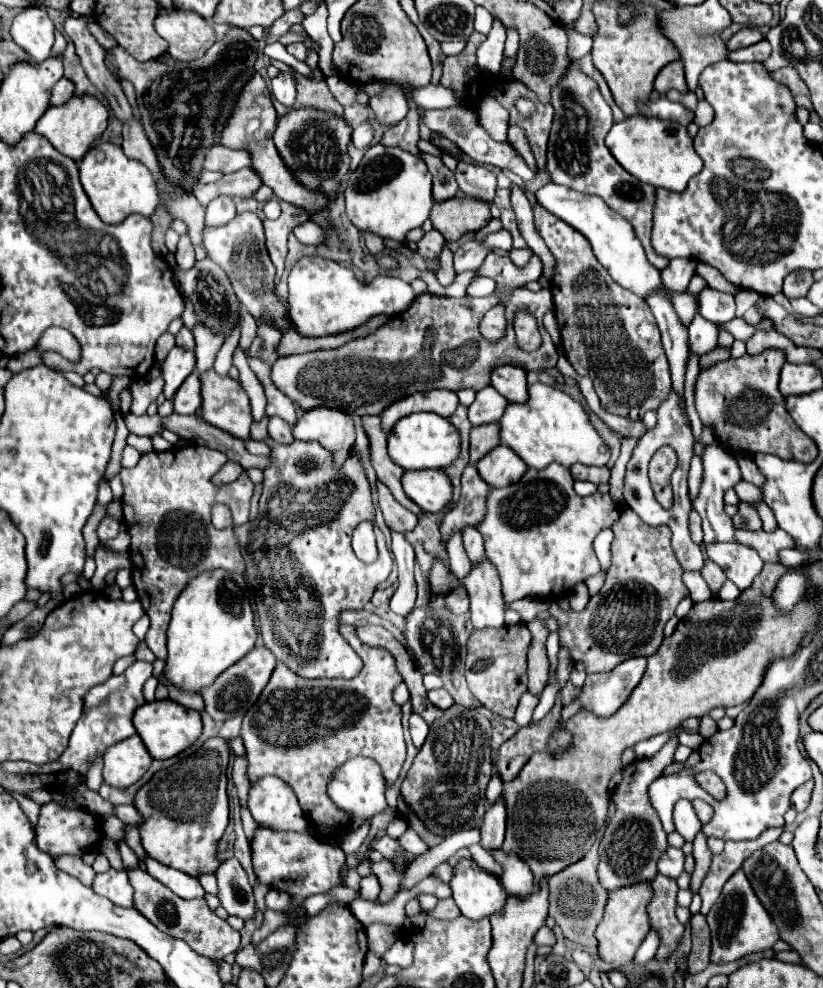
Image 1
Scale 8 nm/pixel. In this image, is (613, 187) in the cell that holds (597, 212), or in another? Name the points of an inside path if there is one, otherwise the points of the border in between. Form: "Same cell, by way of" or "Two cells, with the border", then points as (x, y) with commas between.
Two cells, with the border (567, 186), (582, 194), (599, 196), (603, 203), (606, 203), (614, 212), (618, 212), (620, 216), (623, 216), (630, 222), (634, 229)

